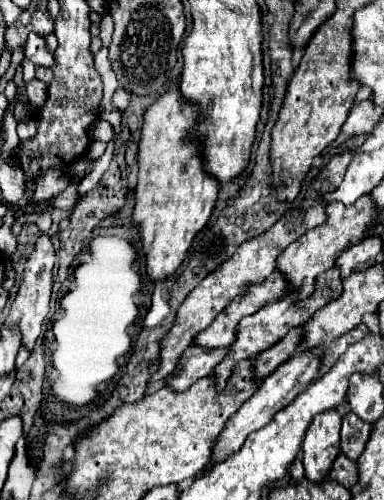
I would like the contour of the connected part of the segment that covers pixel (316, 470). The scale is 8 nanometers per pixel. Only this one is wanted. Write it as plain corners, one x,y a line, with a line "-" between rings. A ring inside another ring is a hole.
337,410
315,416
311,428
307,428
307,440
303,440
303,466
309,480
321,482
339,456
339,430
341,414

